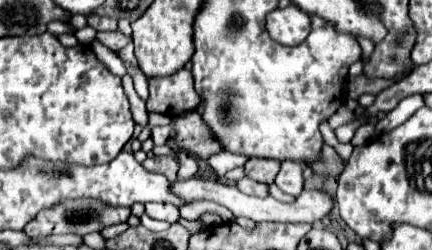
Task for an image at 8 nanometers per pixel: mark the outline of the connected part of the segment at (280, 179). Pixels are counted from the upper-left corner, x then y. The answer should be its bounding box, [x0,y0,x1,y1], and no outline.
[275,162,303,196]

